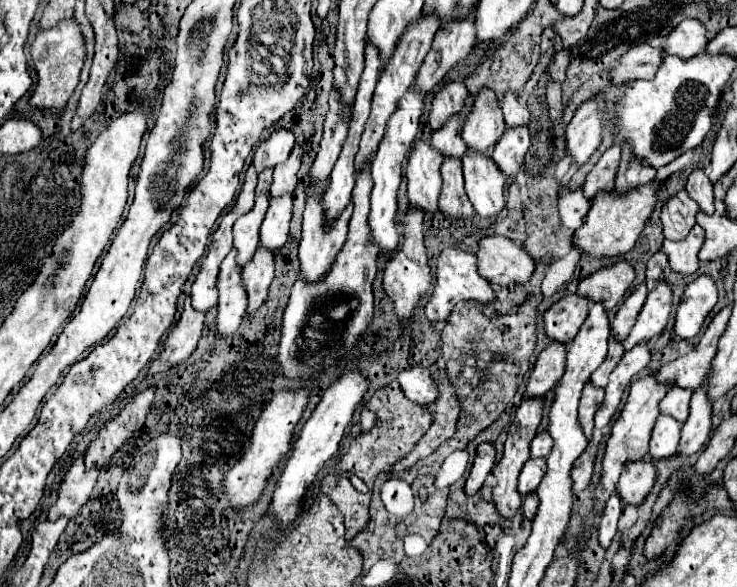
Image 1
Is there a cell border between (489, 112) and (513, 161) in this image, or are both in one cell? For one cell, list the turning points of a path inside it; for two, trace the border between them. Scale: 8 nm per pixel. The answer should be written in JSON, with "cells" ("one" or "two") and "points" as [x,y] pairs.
{"cells":"two","points":[[491,156],[491,152],[494,150],[495,147],[495,142],[499,141],[499,138],[502,137],[504,131],[507,128]]}

